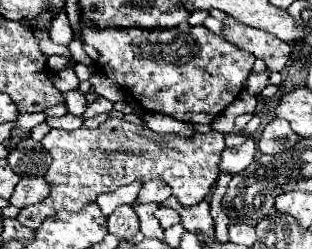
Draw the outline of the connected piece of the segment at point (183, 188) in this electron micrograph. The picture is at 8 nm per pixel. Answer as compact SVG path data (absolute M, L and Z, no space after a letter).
M120 117L118 119L106 119L106 127L100 127L100 129L80 127L76 131L70 131L70 133L54 129L42 139L42 145L52 155L52 165L48 167L48 171L44 175L46 183L50 185L50 195L38 205L30 205L26 209L20 209L20 213L16 217L24 227L30 227L30 229L38 229L40 223L48 217L48 213L58 213L62 209L80 211L88 203L94 203L100 193L116 191L118 187L128 185L132 181L144 183L144 181L150 181L150 179L162 179L166 185L172 187L172 195L182 205L196 205L212 193L212 187L214 187L218 173L220 173L218 171L220 155L226 147L224 145L224 133L218 133L218 131L194 133L192 137L184 139L184 137L176 137L176 135L154 133L144 125L132 125L128 121L122 121Z

